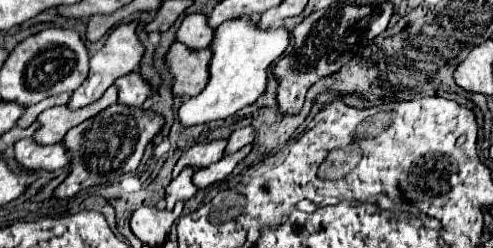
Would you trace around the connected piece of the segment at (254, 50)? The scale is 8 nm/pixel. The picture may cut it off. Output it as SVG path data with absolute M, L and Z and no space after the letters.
M239 16L233 20L223 22L215 30L213 38L213 60L211 60L211 78L207 88L197 94L195 98L189 98L179 108L179 120L183 126L195 126L219 118L233 116L237 110L251 106L265 90L267 90L267 74L269 68L279 60L279 56L289 46L289 30L279 28L259 28L257 20L251 16Z

